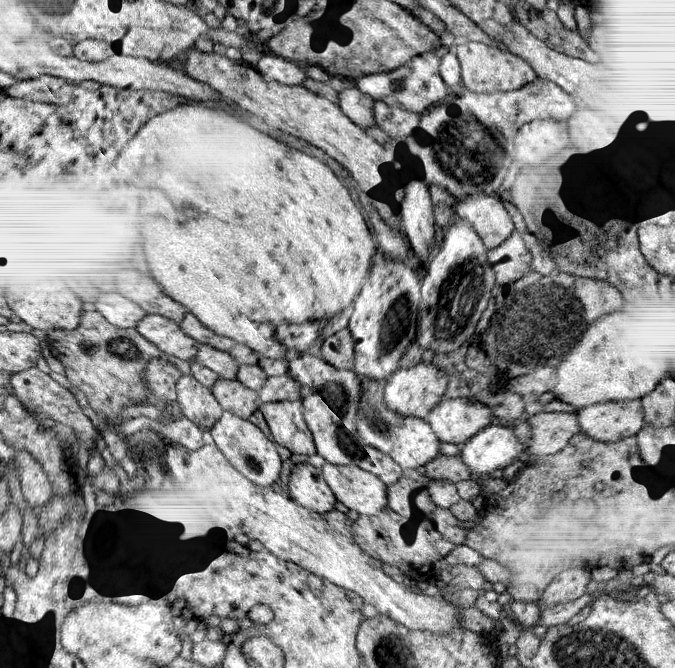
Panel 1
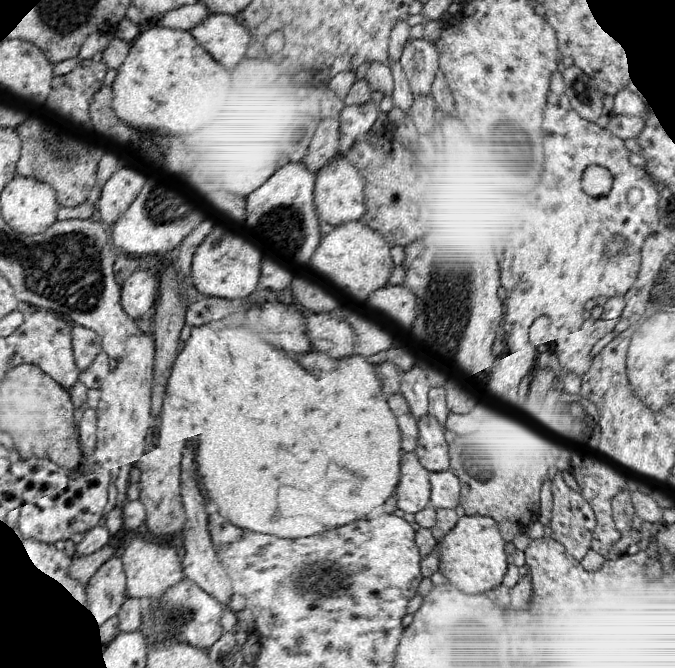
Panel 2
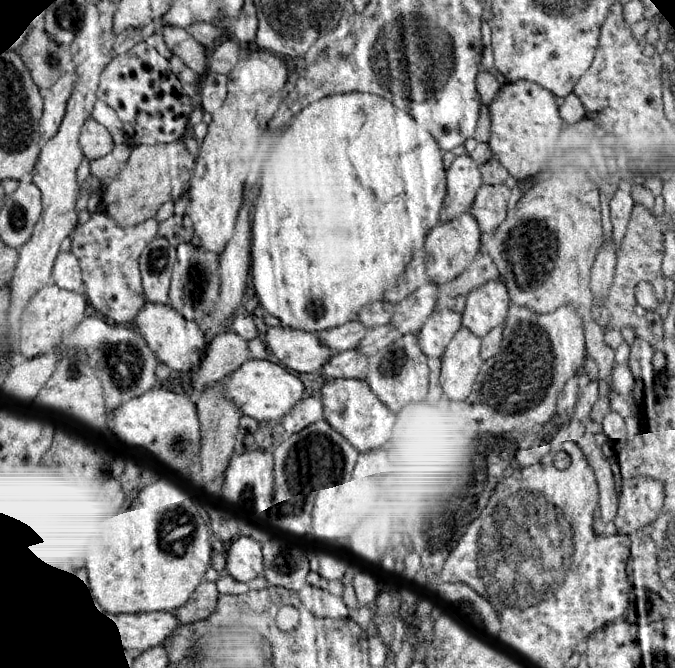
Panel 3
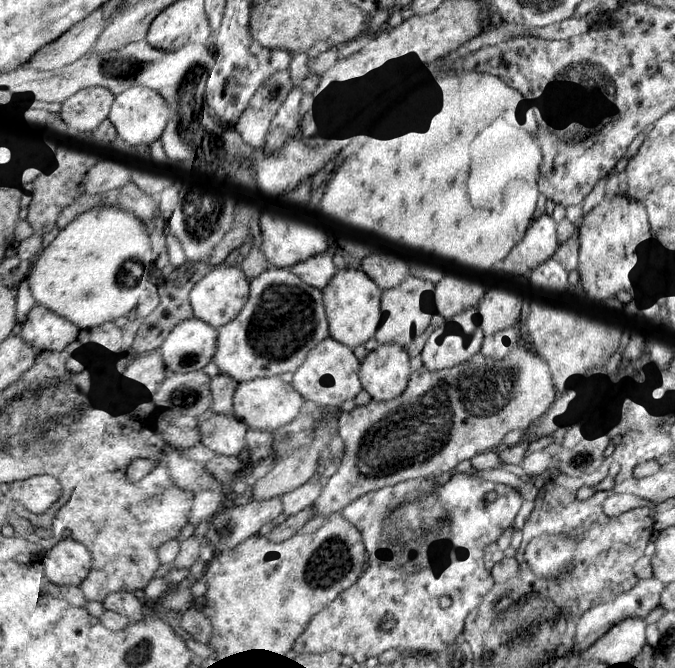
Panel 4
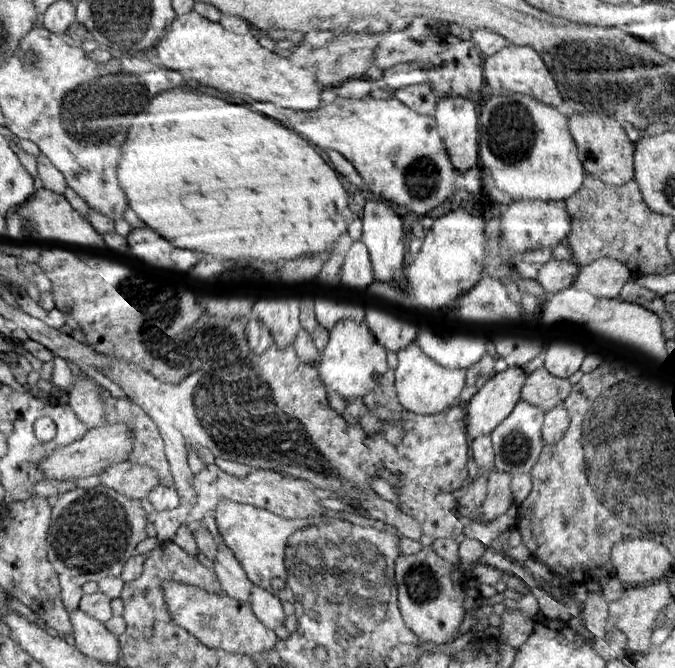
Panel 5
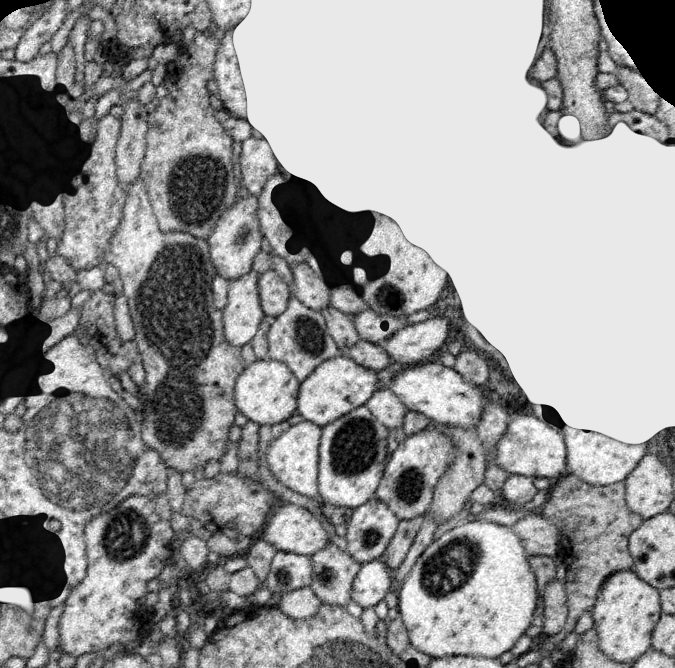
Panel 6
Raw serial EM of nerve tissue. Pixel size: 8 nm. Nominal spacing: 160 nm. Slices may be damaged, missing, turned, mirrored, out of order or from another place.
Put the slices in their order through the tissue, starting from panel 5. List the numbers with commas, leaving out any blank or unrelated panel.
5, 6, 3, 4, 2, 1

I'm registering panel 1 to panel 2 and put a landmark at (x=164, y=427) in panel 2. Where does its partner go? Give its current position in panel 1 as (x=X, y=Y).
(x=277, y=143)

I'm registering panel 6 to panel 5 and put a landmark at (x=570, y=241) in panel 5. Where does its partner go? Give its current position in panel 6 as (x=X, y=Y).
(x=558, y=493)

